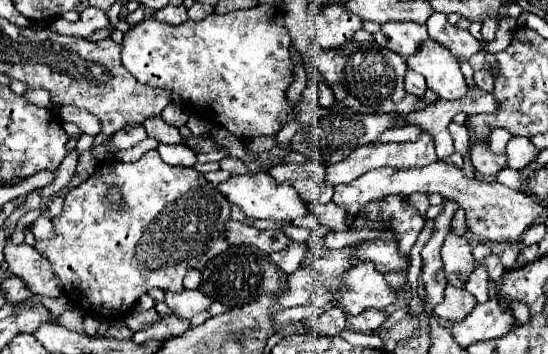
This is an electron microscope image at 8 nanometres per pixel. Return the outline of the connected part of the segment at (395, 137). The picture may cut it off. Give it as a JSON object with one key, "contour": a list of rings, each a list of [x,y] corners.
{"contour":[[[403,127],[397,131],[389,131],[389,135],[385,135],[385,139],[379,139],[379,141],[409,141],[421,133],[423,131],[417,131],[417,127]]]}

